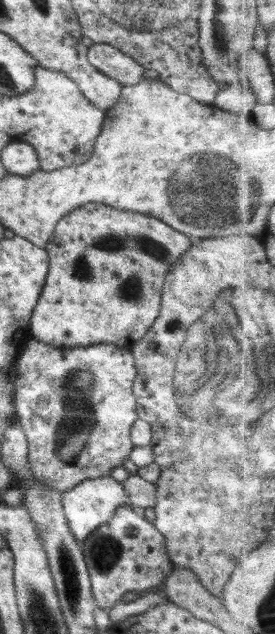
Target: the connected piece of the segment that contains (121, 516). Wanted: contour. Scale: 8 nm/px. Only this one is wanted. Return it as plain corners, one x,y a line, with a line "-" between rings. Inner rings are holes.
129,505
119,506
108,523
91,532
80,546
90,575
94,600
97,606
106,611
120,601
125,593
131,593
131,591
141,593
163,584
174,569
164,546
163,534
148,520
133,512

